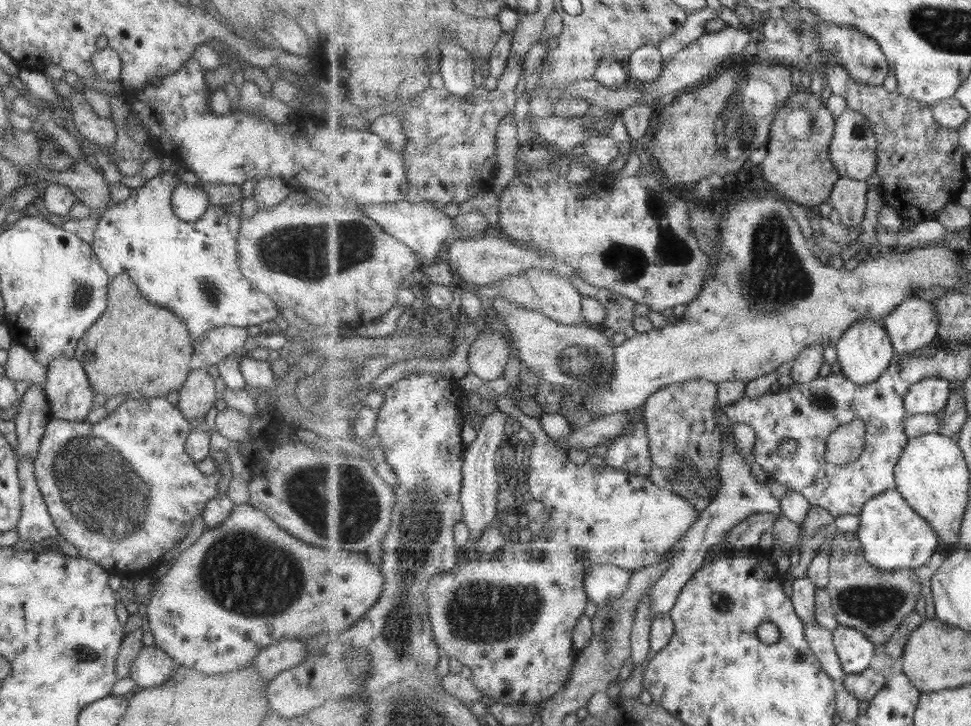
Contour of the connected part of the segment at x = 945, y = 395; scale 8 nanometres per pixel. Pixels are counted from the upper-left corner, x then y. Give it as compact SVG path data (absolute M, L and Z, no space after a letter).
M931 377L917 381L906 394L907 412L915 414L941 414L952 395L951 383L946 378Z

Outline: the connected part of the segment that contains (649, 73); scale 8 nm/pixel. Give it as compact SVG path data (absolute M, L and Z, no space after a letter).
M650 45L639 48L626 65L630 79L636 81L656 80L664 70L660 49Z

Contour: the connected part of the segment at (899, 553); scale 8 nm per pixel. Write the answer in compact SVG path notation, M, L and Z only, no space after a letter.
M896 489L887 490L866 503L860 514L861 526L857 531L867 562L881 570L914 569L927 564L942 549L935 528L907 503Z

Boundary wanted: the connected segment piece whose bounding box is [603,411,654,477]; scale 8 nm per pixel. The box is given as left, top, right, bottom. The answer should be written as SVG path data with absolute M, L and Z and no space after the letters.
M641 411L634 414L632 424L628 426L626 433L609 444L603 463L635 475L650 476L654 460L650 451L646 421Z

